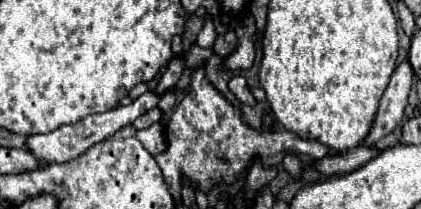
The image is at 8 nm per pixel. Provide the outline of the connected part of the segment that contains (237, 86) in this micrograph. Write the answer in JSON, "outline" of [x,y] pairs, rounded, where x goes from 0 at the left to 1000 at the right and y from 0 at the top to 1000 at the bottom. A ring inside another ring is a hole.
{"outline":[[[551,364],[546,373],[546,431],[561,450],[561,469],[570,478],[570,488],[584,488],[584,498],[608,498],[608,478],[603,478],[603,459],[594,450],[594,431],[589,431],[589,411],[584,411],[584,383],[575,373],[575,364]]]}

